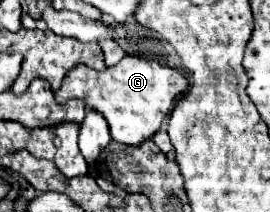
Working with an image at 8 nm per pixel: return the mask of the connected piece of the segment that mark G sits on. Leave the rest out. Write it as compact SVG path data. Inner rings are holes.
M124 57L118 65L108 67L106 71L94 71L86 65L74 67L62 83L62 87L54 93L58 103L68 99L82 99L86 105L100 115L110 125L112 139L122 145L142 145L152 139L160 129L164 117L172 111L174 101L184 95L188 89L188 81L176 69L164 67L158 61L148 61L140 57Z

